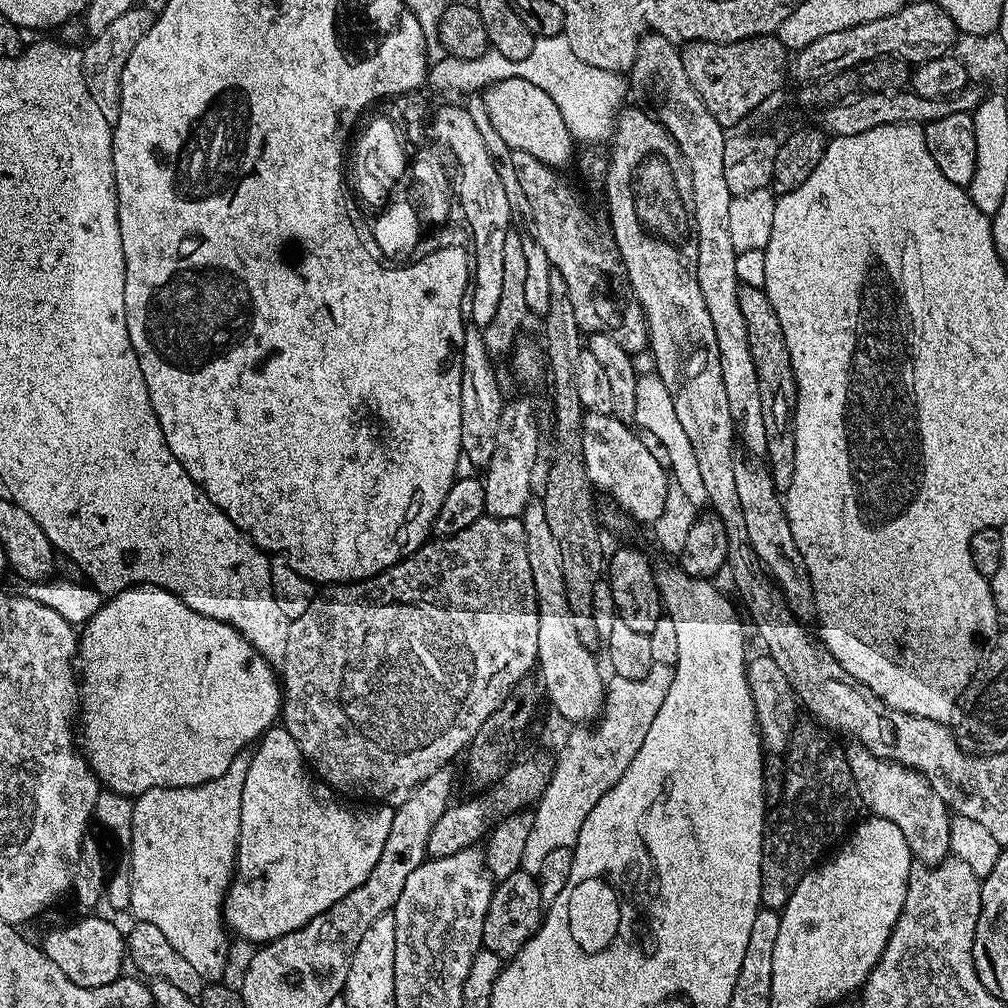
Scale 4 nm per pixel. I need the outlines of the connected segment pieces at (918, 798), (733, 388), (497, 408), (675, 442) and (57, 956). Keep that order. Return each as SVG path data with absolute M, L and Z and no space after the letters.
M855 742L844 748L844 757L850 768L852 787L859 803L861 800L871 815L886 818L886 822L894 822L894 826L902 830L902 838L906 838L906 846L910 846L913 861L924 866L935 866L949 859L952 851L950 809L944 805L942 798L938 798L938 794L934 794L922 774L913 768L878 758Z
M644 33L640 37L638 50L635 54L635 60L632 63L632 67L628 72L629 79L635 80L657 80L660 83L660 113L658 113L658 119L663 124L664 129L667 130L682 155L684 155L684 161L688 167L688 179L686 181L687 187L690 189L690 211L692 213L692 225L696 227L696 241L698 242L698 286L702 286L702 298L706 298L706 310L710 310L710 322L714 322L714 334L718 338L718 350L720 351L720 361L722 362L722 382L726 386L726 398L730 398L730 414L732 415L732 427L736 429L738 433L739 443L746 451L749 452L749 457L752 458L764 458L768 455L768 443L766 442L766 418L762 418L762 398L760 397L760 391L758 390L758 376L754 370L754 362L752 361L752 355L750 354L750 344L748 342L748 335L746 334L746 322L742 318L742 310L738 306L738 294L742 287L742 280L736 277L736 259L738 259L738 253L734 242L730 242L730 206L732 205L733 197L730 194L730 186L726 186L726 170L724 169L724 141L726 139L726 130L720 125L714 118L714 114L710 114L710 110L706 110L706 106L702 102L702 98L698 94L698 90L694 90L694 86L690 86L690 78L686 78L686 68L682 64L682 58L680 54L680 48L673 43L672 40L665 38L664 35L658 35L656 33Z
M467 325L464 329L462 356L462 446L461 453L476 466L487 467L497 442L498 423L506 403L498 386L494 358L485 348L483 329Z
M640 374L636 377L634 424L637 429L645 428L664 447L663 455L666 457L671 479L686 494L686 498L690 498L690 502L697 510L703 509L707 505L708 499L706 498L706 489L702 487L702 477L698 471L698 462L694 459L694 450L690 447L690 438L686 438L685 432L682 431L682 425L678 423L678 414L674 414L674 402L670 398L666 386L655 374L649 374L649 376Z
M88 914L85 920L80 920L77 924L68 924L65 928L56 928L48 937L42 941L42 949L46 955L50 957L59 966L64 974L70 978L71 982L76 982L78 986L92 988L106 985L106 983L114 982L122 976L125 971L124 960L126 964L126 936L116 924L111 924L108 920L103 920L100 916L92 916L96 914Z

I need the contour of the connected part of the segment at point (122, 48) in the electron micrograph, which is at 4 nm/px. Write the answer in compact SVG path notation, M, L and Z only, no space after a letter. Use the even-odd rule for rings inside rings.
M134 6L130 10L126 10L126 14L120 15L116 21L113 22L112 25L107 28L107 30L102 30L102 34L98 34L97 36L91 37L87 42L88 45L83 45L82 51L84 54L84 77L86 78L86 90L90 90L90 98L94 98L94 102L98 105L98 110L102 110L102 115L106 117L106 122L110 125L115 126L118 122L118 114L120 113L120 83L122 82L122 70L126 70L126 62L130 59L130 54L134 51L134 46L138 46L138 42L142 42L142 38L146 38L146 34L150 30L150 26L152 25L152 21L154 19L153 9L147 6Z

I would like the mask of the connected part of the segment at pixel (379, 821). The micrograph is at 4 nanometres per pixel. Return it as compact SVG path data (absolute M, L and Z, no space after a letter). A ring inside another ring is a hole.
M283 726L269 728L260 737L254 751L256 753L251 753L248 761L246 786L242 786L242 822L240 823L240 837L236 847L236 871L232 877L231 884L228 885L222 916L226 921L227 927L233 933L236 931L241 936L241 941L251 942L259 946L269 944L272 940L282 938L286 934L306 926L306 922L310 922L314 918L318 918L318 914L330 910L330 906L334 906L334 902L346 898L346 894L350 894L350 890L362 886L362 882L366 882L366 878L370 878L370 870L374 870L374 866L378 866L378 858L382 855L382 846L386 846L386 837L390 834L390 822L394 822L396 808L393 805L379 802L373 803L371 805L373 808L351 808L350 805L343 804L343 802L348 802L341 799L323 780L313 775L308 765L304 762L304 755L298 746L298 742L294 742L294 738L290 738L290 734Z

